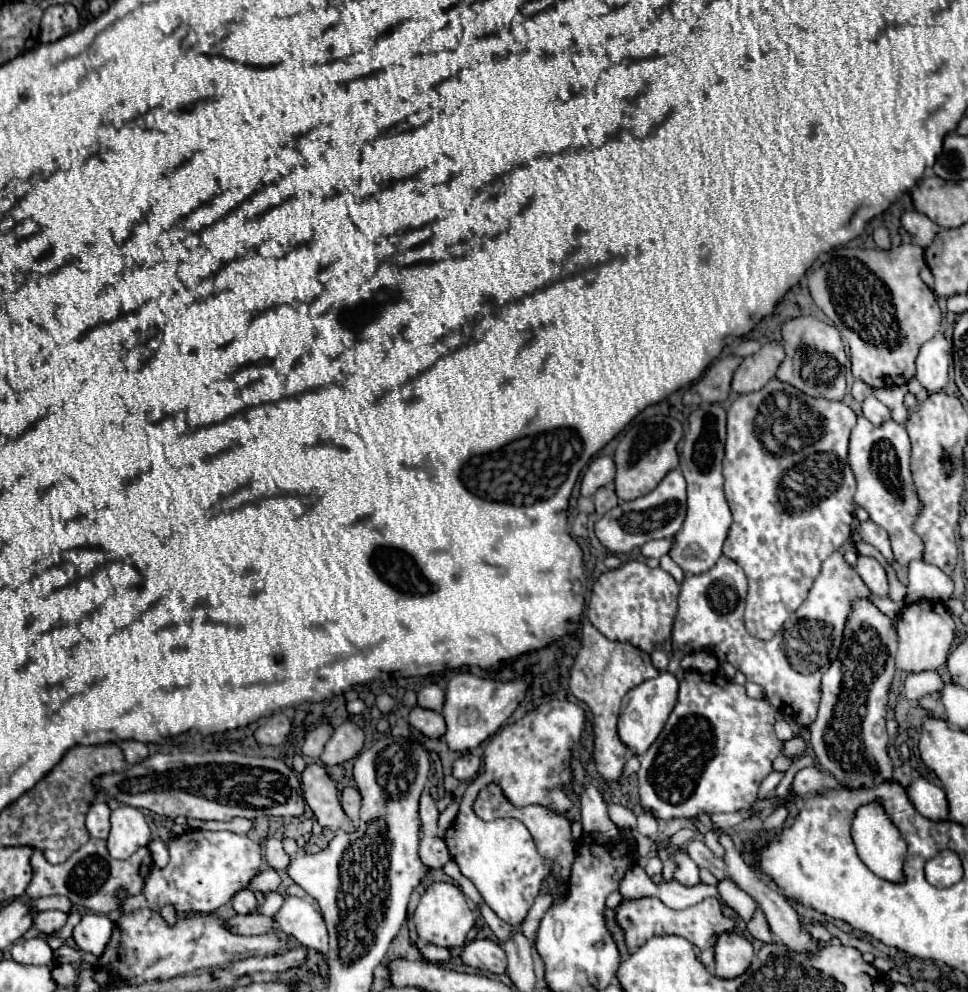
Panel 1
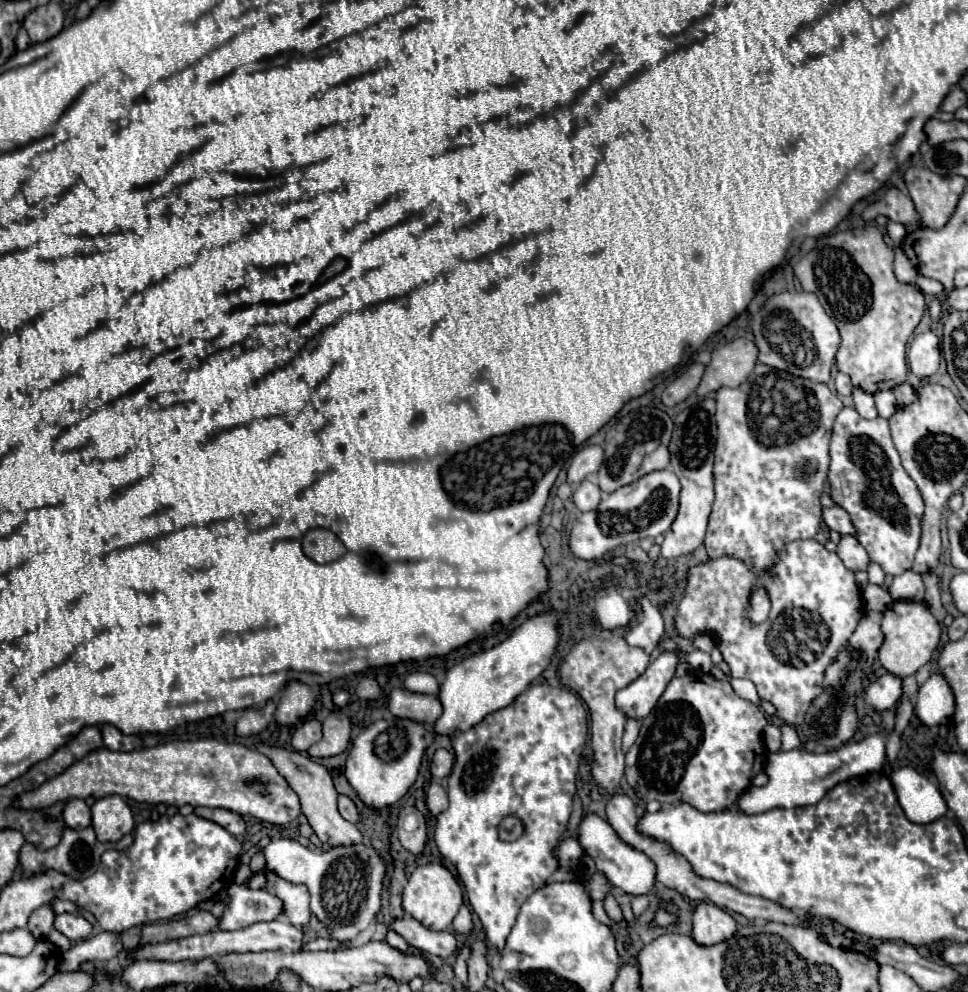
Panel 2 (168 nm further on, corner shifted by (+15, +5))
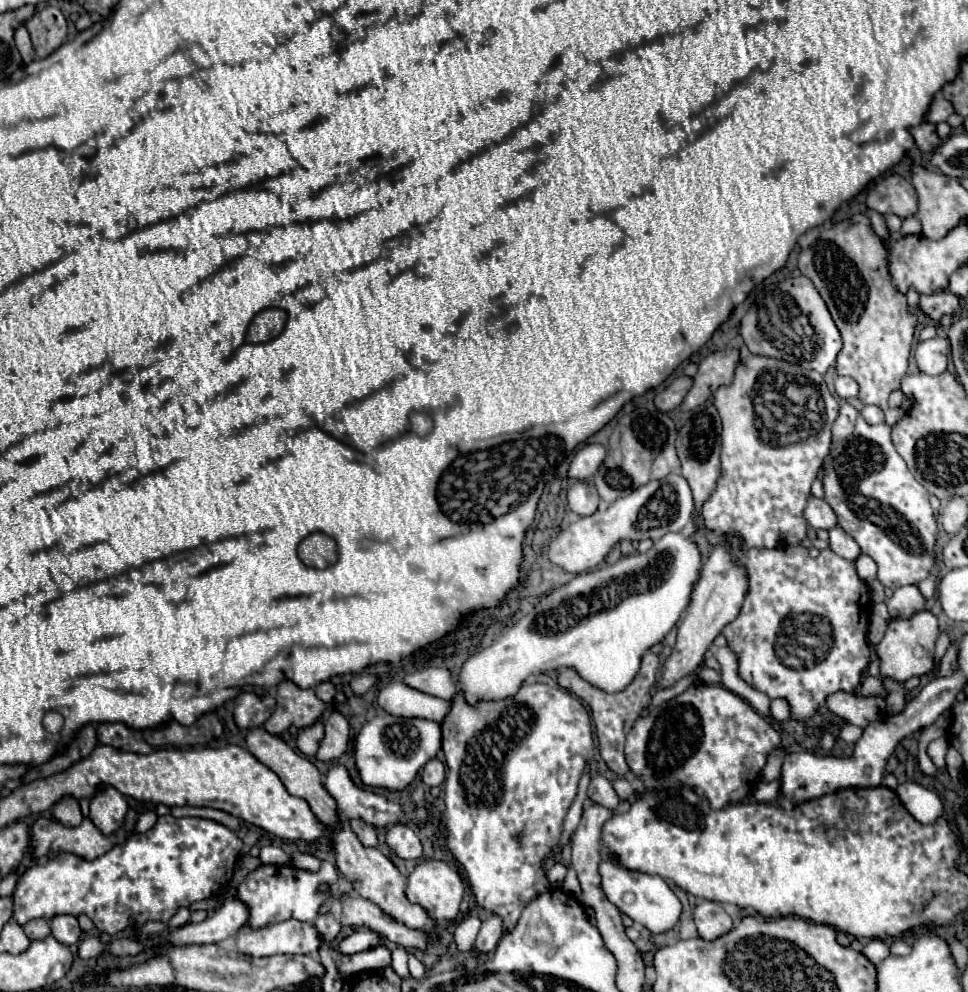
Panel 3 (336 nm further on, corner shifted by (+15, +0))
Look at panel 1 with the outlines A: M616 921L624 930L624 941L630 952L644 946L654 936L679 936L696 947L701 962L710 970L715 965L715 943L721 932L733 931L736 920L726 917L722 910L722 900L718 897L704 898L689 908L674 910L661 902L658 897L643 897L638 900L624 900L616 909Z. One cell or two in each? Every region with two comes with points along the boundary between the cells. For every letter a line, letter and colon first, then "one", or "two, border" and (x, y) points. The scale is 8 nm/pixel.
A: one

